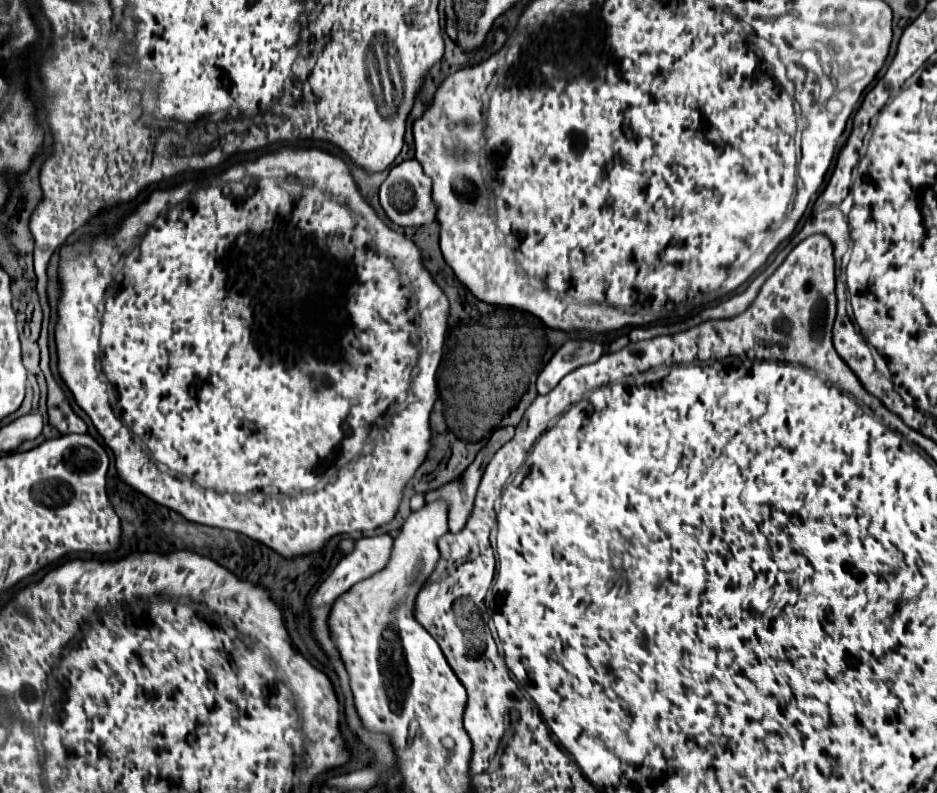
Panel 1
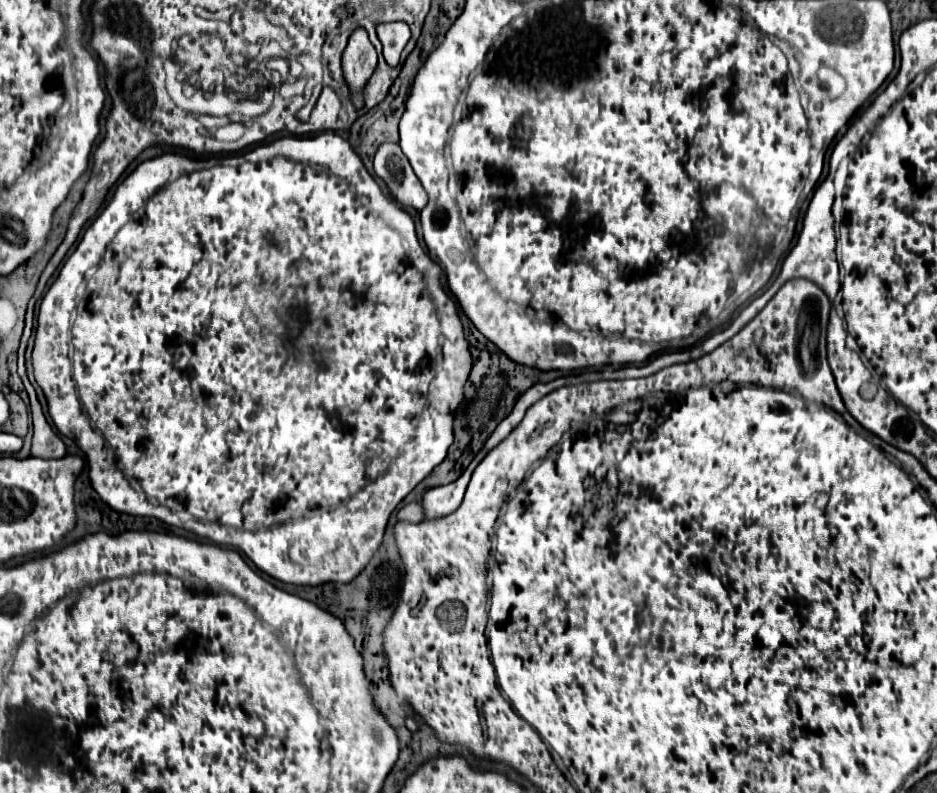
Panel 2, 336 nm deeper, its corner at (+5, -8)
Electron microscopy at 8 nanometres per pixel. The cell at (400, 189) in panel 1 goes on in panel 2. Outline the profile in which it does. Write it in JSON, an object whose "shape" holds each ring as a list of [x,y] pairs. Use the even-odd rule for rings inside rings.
{"shape":[[[385,142],[377,148],[375,154],[375,174],[387,184],[391,194],[403,204],[415,210],[425,208],[427,192],[417,180],[409,160],[401,152],[399,144]]]}

